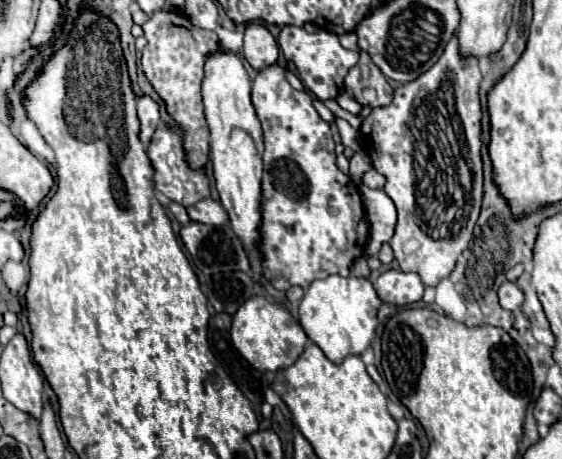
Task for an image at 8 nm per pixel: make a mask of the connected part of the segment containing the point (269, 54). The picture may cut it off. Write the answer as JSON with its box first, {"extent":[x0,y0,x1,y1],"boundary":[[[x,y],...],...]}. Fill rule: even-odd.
{"extent":[244,24,278,70],"boundary":[[[248,24],[246,26],[244,58],[256,70],[264,70],[278,60],[278,44],[264,24]]]}

